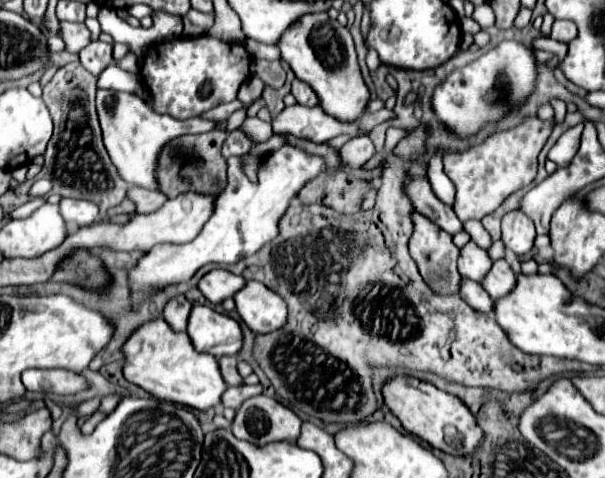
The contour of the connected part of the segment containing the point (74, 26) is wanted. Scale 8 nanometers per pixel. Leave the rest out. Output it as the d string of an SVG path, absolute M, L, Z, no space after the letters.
M63 21L61 22L61 28L64 30L64 35L68 35L68 38L70 38L66 41L70 45L66 46L63 52L58 53L58 56L61 60L74 62L79 59L79 52L91 41L91 33L84 23Z

